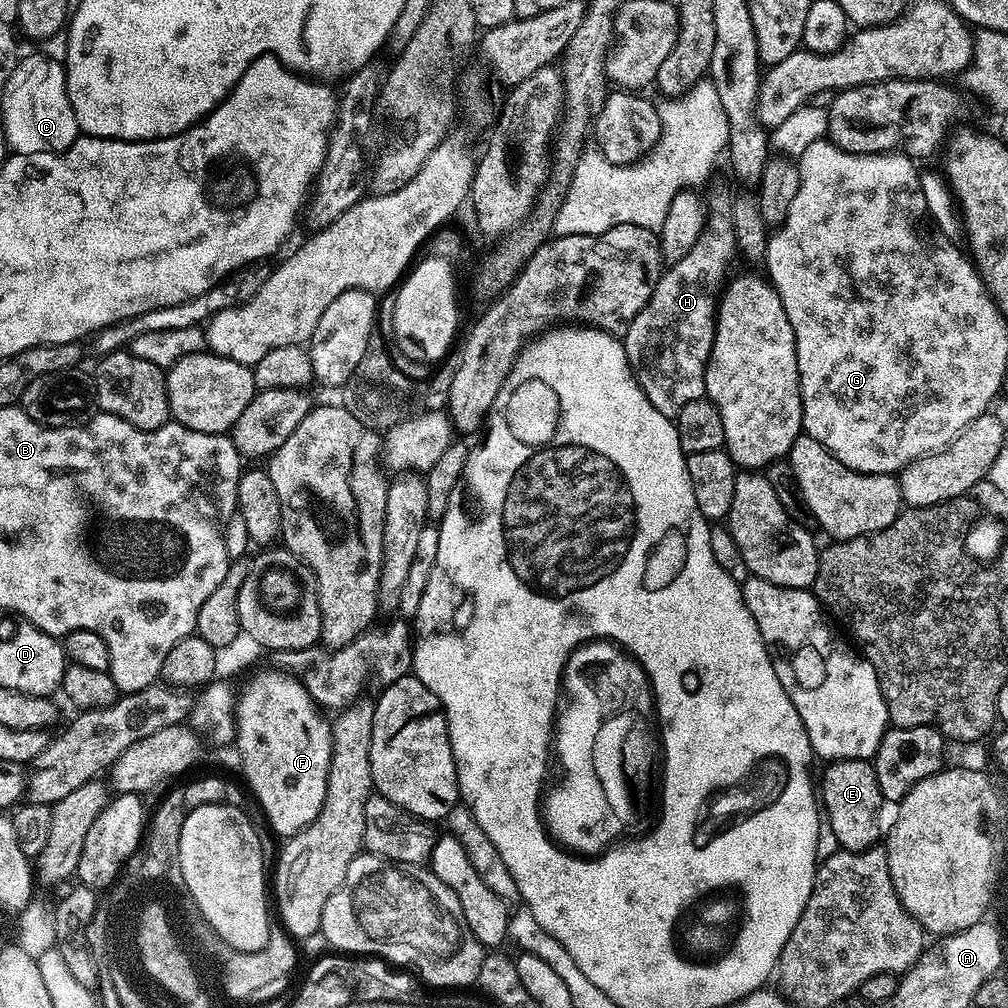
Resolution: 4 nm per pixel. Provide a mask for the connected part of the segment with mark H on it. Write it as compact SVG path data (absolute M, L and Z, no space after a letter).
M732 200L711 201L706 212L706 223L702 234L690 246L690 254L686 258L669 263L661 271L660 280L654 286L646 306L628 324L622 333L622 343L626 350L628 364L640 389L650 398L650 402L663 416L675 418L686 402L694 402L705 395L706 366L712 353L712 343L716 333L716 306L718 293L725 283L724 271L738 249L735 240L734 226L731 222Z

